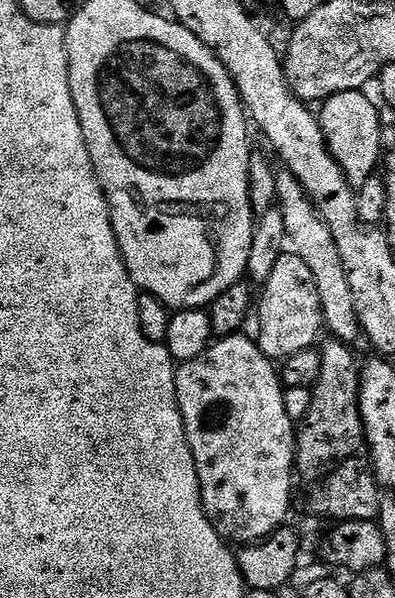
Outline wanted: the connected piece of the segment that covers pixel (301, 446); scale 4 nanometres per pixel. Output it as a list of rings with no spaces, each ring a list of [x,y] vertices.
[[[329,339],[325,346],[320,346],[321,366],[319,367],[319,379],[313,384],[309,401],[309,410],[305,413],[305,422],[300,422],[294,436],[295,467],[298,474],[307,479],[320,478],[326,472],[325,467],[350,460],[349,449],[364,448],[364,425],[361,419],[361,406],[357,403],[357,396],[361,394],[361,378],[359,376],[359,361],[353,358],[353,353],[344,341]]]

